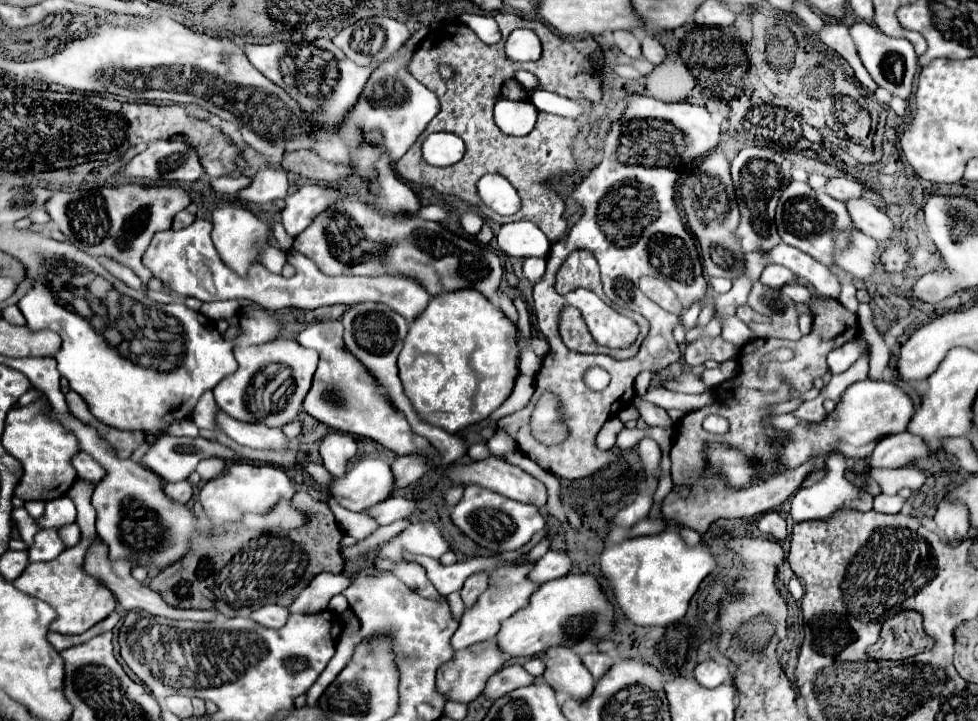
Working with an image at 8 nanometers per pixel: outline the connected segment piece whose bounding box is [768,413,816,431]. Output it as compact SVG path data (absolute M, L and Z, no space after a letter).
M788 413L788 415L778 415L778 417L768 417L768 425L774 425L776 429L782 429L782 431L788 431L788 429L792 429L792 427L796 427L796 425L800 425L800 423L812 424L815 425L816 423L808 423L805 421L800 421L800 419L796 419L792 413Z

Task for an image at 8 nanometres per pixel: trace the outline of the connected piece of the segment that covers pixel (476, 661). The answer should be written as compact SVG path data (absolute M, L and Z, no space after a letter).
M482 641L482 643L470 645L470 647L462 649L462 651L456 651L454 659L450 659L450 663L444 663L438 669L438 675L436 675L438 691L442 691L442 695L446 695L448 701L470 703L482 693L488 677L492 673L496 673L502 665L504 665L504 655L496 649L494 641Z

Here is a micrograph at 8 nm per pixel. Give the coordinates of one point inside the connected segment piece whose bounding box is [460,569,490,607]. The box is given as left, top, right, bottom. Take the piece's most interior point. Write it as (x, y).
(474, 587)

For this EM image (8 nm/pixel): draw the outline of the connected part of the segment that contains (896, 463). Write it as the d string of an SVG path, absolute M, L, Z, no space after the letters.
M898 433L882 439L872 457L870 457L870 469L898 469L908 465L912 459L928 457L930 451L926 443L910 433Z

